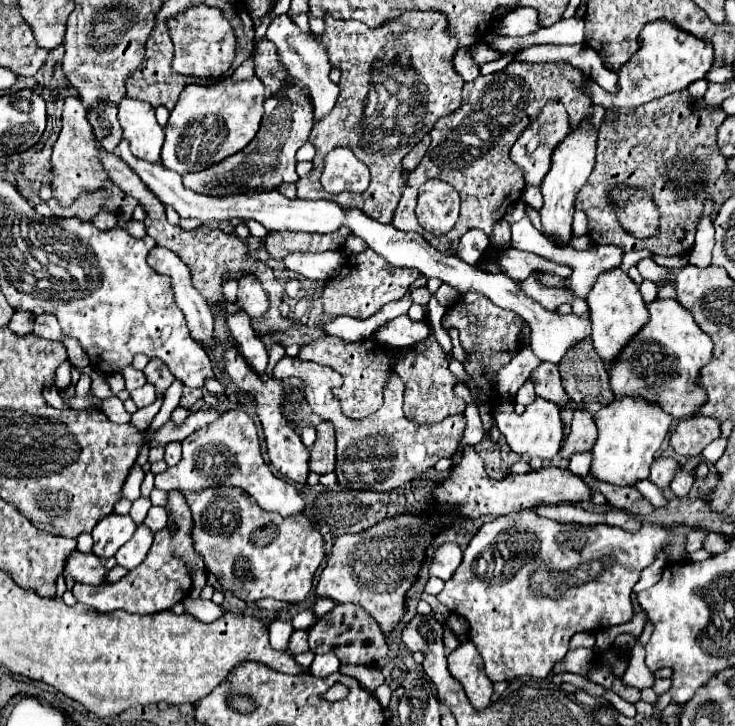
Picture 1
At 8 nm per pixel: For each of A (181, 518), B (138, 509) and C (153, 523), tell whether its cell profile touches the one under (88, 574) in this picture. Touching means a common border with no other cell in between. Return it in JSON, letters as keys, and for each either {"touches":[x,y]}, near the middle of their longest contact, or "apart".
{"A":{"touches":[90,584]},"B":"apart","C":"apart"}

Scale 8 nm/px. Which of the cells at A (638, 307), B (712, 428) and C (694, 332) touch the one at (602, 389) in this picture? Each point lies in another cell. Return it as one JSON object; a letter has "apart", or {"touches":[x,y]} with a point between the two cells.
{"A":{"touches":[596,351]},"B":"apart","C":{"touches":[608,381]}}

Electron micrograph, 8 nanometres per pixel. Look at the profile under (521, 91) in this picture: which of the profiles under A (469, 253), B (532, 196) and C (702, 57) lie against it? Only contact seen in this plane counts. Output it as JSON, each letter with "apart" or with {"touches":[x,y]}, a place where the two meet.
{"A":{"touches":[466,232]},"B":{"touches":[522,191]},"C":{"touches":[587,92]}}

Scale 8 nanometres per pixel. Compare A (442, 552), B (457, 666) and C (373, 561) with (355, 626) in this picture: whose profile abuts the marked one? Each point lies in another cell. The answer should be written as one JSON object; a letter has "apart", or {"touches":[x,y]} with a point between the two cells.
{"A":"apart","B":"apart","C":{"touches":[369,613]}}

